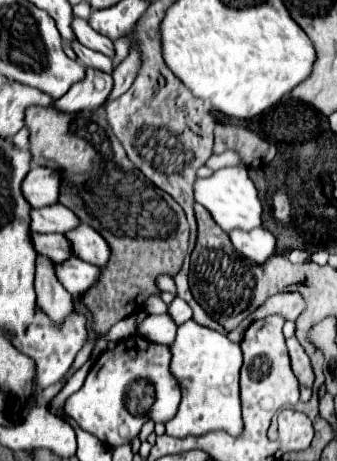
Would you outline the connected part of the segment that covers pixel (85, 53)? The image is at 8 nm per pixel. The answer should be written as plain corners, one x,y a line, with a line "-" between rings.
70,41
70,47
74,49
78,61
80,61
84,67
94,67
94,69
112,73
112,61
110,61
110,57
106,57
106,55
102,55
102,53
98,53
98,51
92,51
92,49
80,45
78,41

